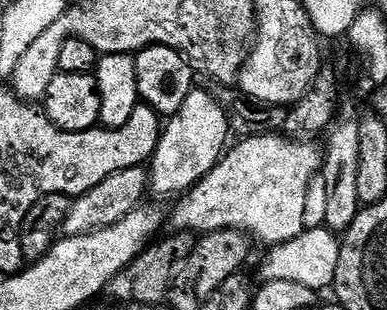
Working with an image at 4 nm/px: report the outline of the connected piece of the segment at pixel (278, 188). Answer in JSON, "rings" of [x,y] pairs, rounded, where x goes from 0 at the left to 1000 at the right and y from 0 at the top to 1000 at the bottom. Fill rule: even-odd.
{"rings":[[[651,429],[630,442],[610,477],[602,471],[571,510],[532,574],[463,645],[468,655],[455,684],[439,694],[439,719],[457,748],[494,745],[532,761],[556,745],[625,745],[654,774],[674,771],[690,790],[711,790],[757,777],[791,742],[791,623],[806,581],[829,561],[842,523],[840,490],[824,487],[806,455],[757,448],[731,429],[693,432],[703,429]]]}

